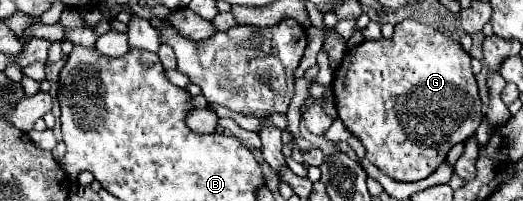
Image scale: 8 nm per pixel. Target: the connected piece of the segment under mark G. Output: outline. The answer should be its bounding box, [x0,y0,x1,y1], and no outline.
[331,19,481,183]

